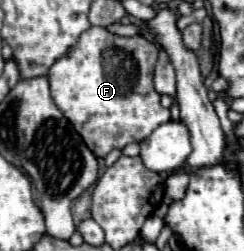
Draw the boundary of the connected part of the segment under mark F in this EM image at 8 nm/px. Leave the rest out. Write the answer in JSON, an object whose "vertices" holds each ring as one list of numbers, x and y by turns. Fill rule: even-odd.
{"vertices":[[91,26,89,30,85,30,85,34,81,34,81,38,69,50,69,54,61,56,49,68,47,78,49,78,51,96,57,108,81,134,81,138,95,152,95,156,105,158,113,148,123,150,131,142,141,142,157,126,171,120,169,110,159,104,159,94,153,88,153,64,157,62,157,54,159,54,159,46,141,34,133,38,123,38,123,36,111,34,107,28]]}

